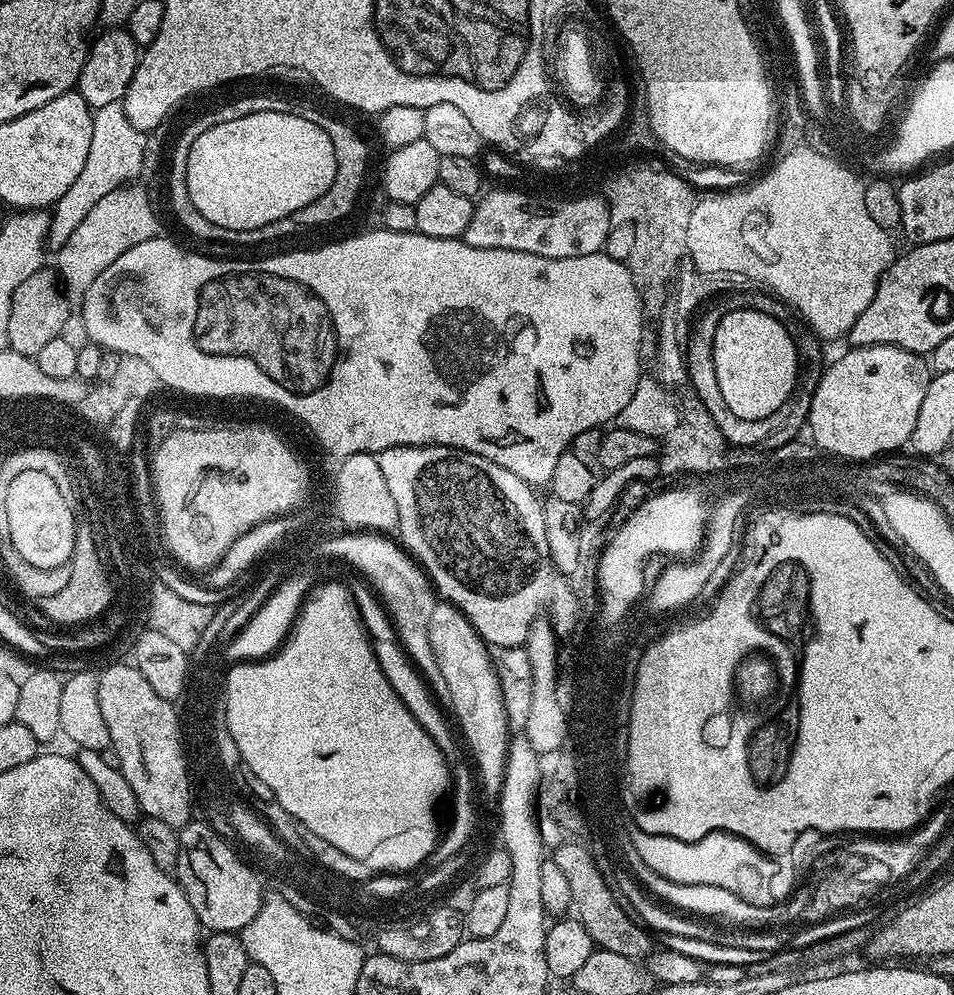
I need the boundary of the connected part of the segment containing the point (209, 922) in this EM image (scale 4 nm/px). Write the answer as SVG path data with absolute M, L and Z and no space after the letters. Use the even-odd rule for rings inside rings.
M193 822L185 824L179 829L180 849L178 850L178 862L174 869L175 879L180 889L186 894L194 914L200 920L201 929L213 932L234 932L239 934L243 928L258 914L258 910L264 905L265 889L260 889L261 877L252 873L248 864L240 861L240 856L216 833L217 829L210 823Z

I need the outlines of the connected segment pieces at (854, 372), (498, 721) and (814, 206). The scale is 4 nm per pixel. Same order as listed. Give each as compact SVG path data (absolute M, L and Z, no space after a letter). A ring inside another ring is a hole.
M883 344L847 350L819 377L806 428L812 431L811 443L821 453L829 452L824 453L829 457L873 461L903 449L900 447L911 441L918 409L933 373L923 355L904 348Z
M409 556L404 560L404 564L400 564L400 576L408 580L408 588L416 584L416 592L424 588L424 596L428 596L428 628L432 628L430 646L433 647L434 658L437 659L442 677L446 678L449 687L450 708L456 711L456 720L464 731L463 743L480 756L488 792L499 796L506 770L510 731L508 732L508 712L504 709L503 690L505 689L498 675L494 656L488 653L491 652L489 645L484 643L471 622L460 613L460 609L438 595L432 581L428 579L419 563L414 559L408 564L411 558L413 557ZM412 572L416 572L416 580L412 580Z
M799 148L790 150L761 180L750 184L731 190L709 191L710 199L704 201L704 204L701 204L700 208L696 210L688 237L696 263L700 264L701 268L711 268L713 274L724 272L732 278L745 276L746 279L753 280L754 283L761 284L764 288L769 288L774 295L781 296L790 307L797 308L801 318L824 340L836 340L839 336L840 339L847 337L854 322L858 322L862 310L866 310L866 306L870 306L870 302L878 290L878 282L884 277L885 270L892 265L894 251L892 252L892 240L888 237L891 236L889 229L878 226L878 222L874 222L874 218L870 218L870 213L865 209L865 199L862 198L860 184L856 183L848 172L841 171L836 164L821 159L821 156L813 156L812 152L801 152Z

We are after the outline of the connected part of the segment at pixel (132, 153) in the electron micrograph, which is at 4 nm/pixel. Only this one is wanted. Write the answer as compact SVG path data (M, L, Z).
M110 102L110 106L95 109L92 121L94 134L90 138L90 154L86 154L86 162L78 174L78 179L70 185L70 190L62 194L50 212L48 221L47 247L58 250L74 234L74 229L90 214L90 210L110 190L118 190L137 179L136 175L144 168L144 151L148 144L145 133L139 132L126 118L126 110L121 102Z

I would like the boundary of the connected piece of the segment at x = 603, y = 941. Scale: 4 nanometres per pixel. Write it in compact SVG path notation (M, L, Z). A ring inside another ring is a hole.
M563 844L555 849L554 859L559 869L568 876L567 884L570 885L570 898L576 918L586 926L597 947L635 961L649 957L653 951L651 933L621 904L609 878L599 872L592 854L581 849L572 851L568 845Z

